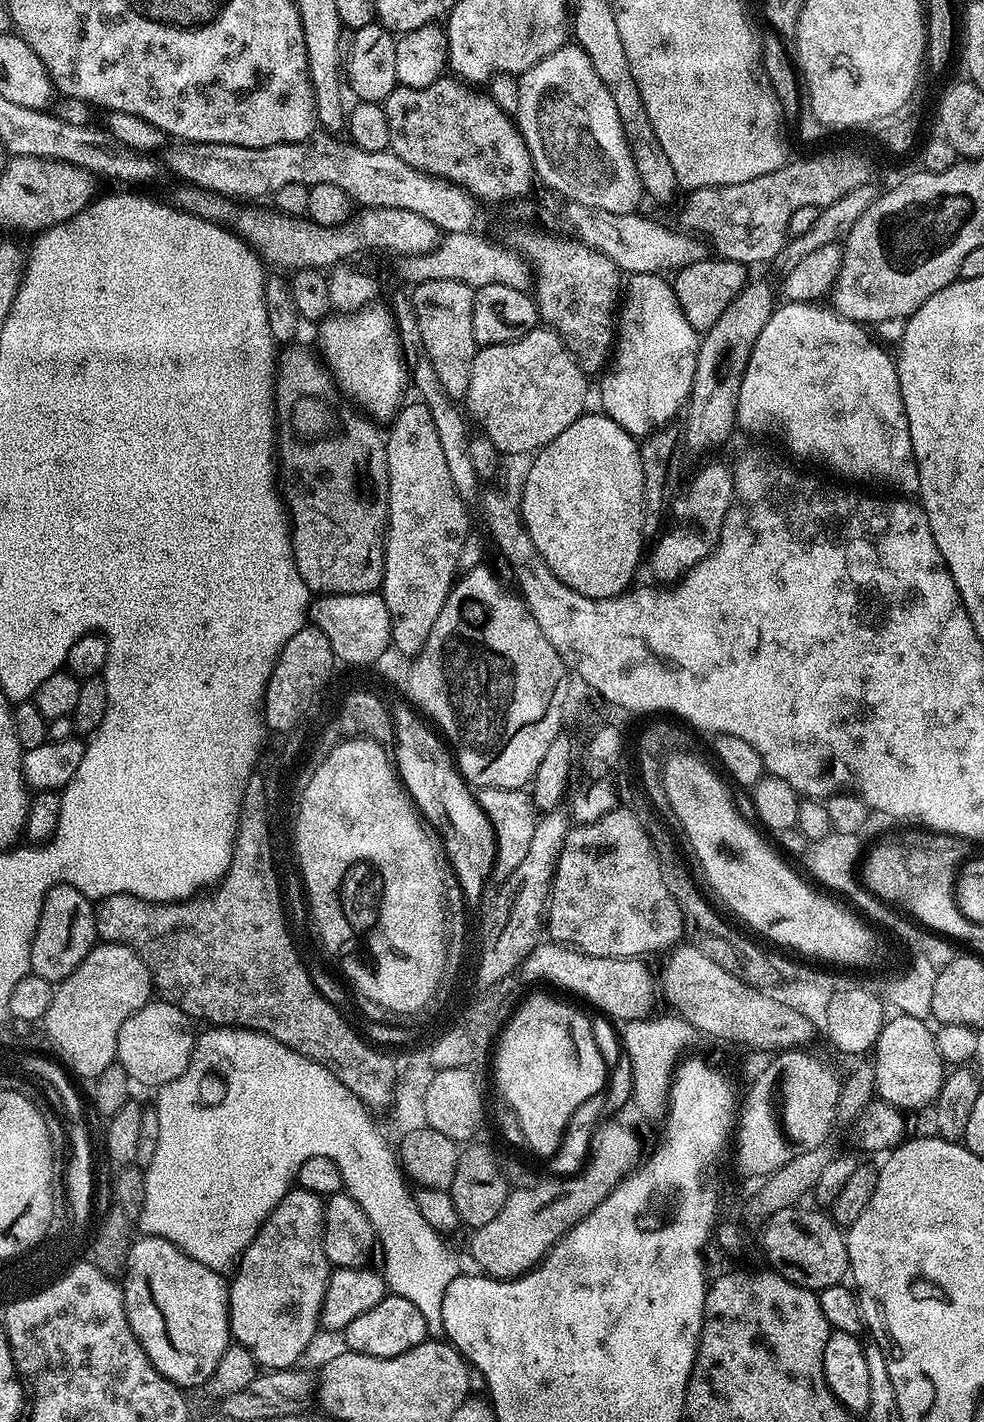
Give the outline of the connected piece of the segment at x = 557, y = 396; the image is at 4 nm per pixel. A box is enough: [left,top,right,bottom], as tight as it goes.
[466,326,590,454]

